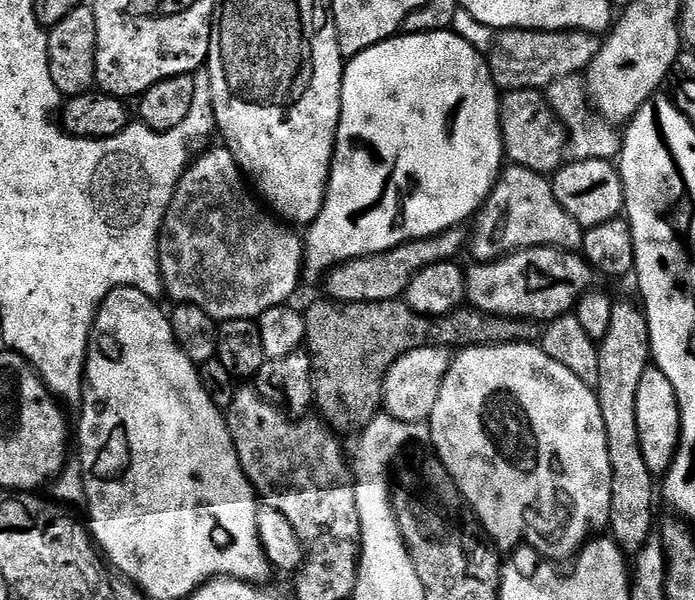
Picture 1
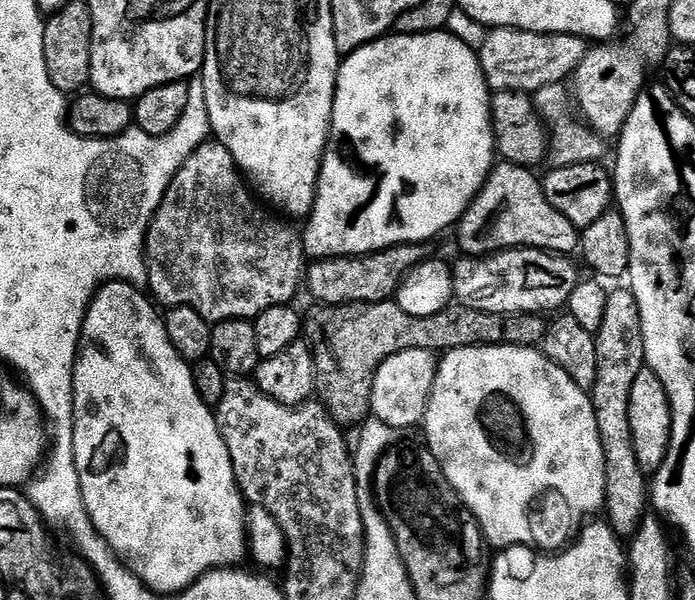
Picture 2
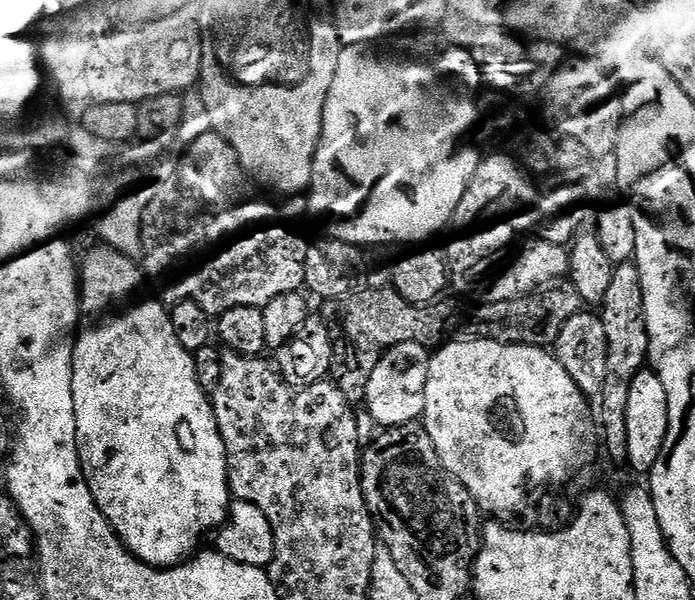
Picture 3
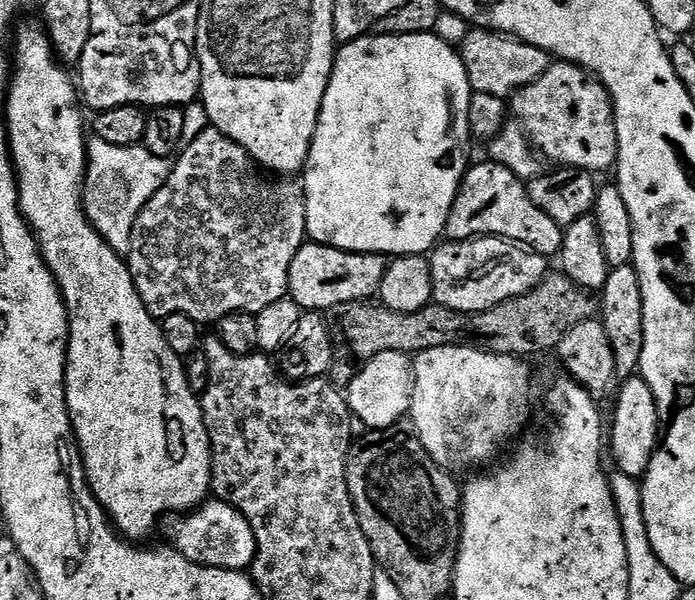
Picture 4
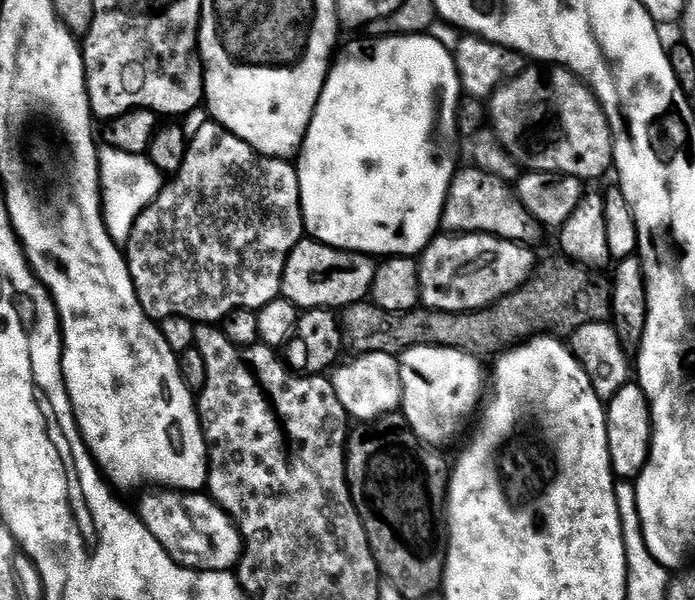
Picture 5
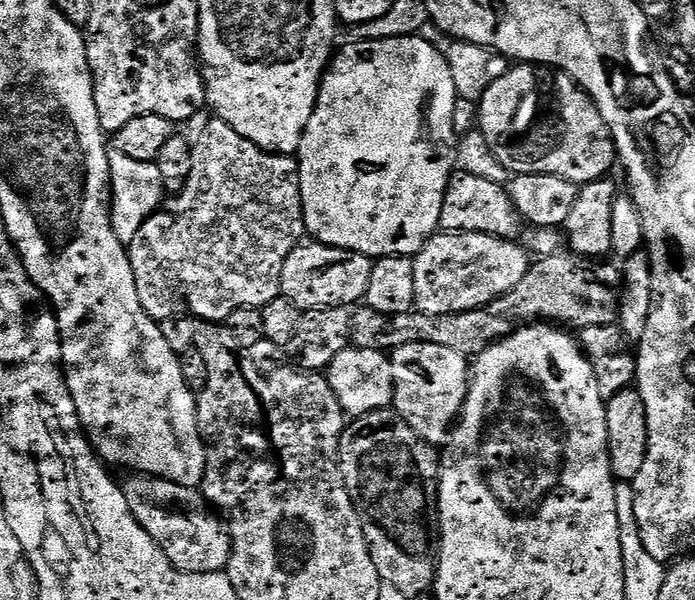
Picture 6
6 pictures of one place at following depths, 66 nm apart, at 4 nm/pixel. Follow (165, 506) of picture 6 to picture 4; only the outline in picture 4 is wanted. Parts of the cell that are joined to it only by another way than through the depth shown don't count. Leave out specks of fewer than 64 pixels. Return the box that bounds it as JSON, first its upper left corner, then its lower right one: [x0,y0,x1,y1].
[172,499,256,572]

